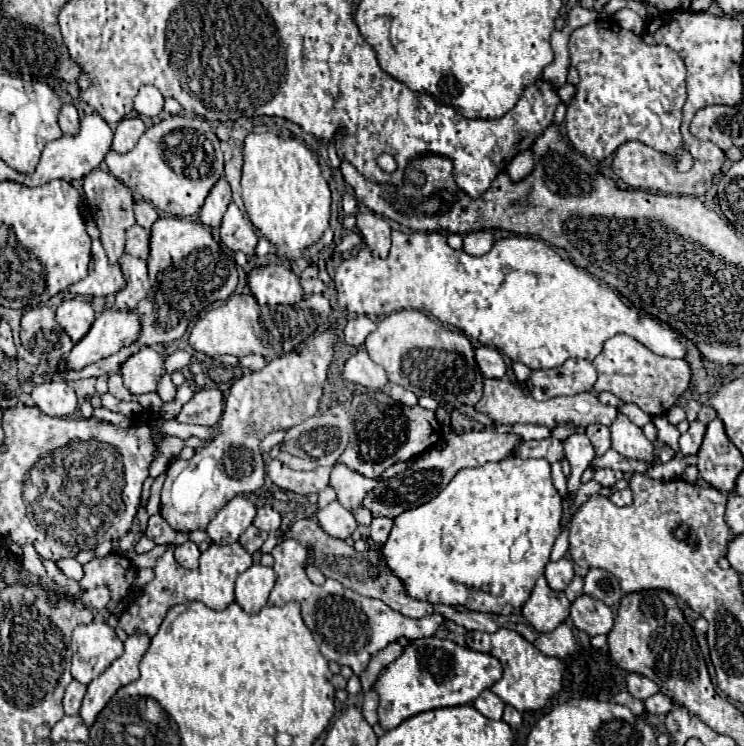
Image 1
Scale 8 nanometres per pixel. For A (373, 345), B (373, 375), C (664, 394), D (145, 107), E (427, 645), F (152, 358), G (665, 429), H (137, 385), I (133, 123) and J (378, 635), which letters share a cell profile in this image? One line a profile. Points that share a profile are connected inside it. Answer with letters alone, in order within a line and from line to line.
A
B
C
D
E
F H
G
I
J

